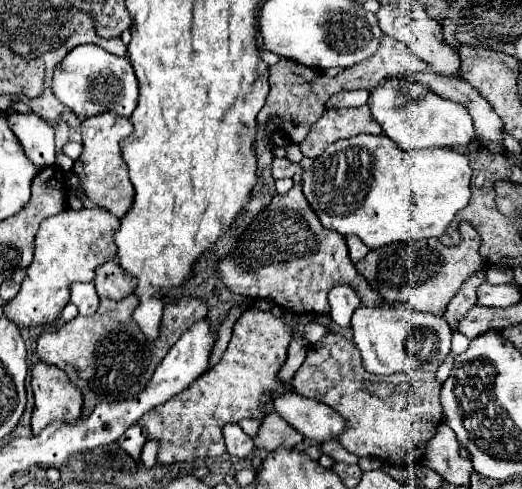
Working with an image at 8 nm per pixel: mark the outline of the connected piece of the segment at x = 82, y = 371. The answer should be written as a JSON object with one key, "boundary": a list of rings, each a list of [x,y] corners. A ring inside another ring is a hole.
{"boundary":[[[134,295],[122,301],[102,299],[98,311],[90,317],[74,317],[72,321],[64,323],[60,329],[50,325],[52,329],[44,329],[38,337],[38,355],[44,363],[56,365],[66,371],[72,383],[76,383],[84,393],[84,415],[90,413],[102,401],[116,401],[134,397],[152,377],[154,369],[168,353],[168,349],[178,341],[178,337],[190,329],[202,315],[206,315],[206,305],[198,299],[168,299],[166,311],[160,327],[158,341],[146,341],[138,325],[130,321],[130,315],[138,299]],[[146,343],[146,351],[144,351]]]}

